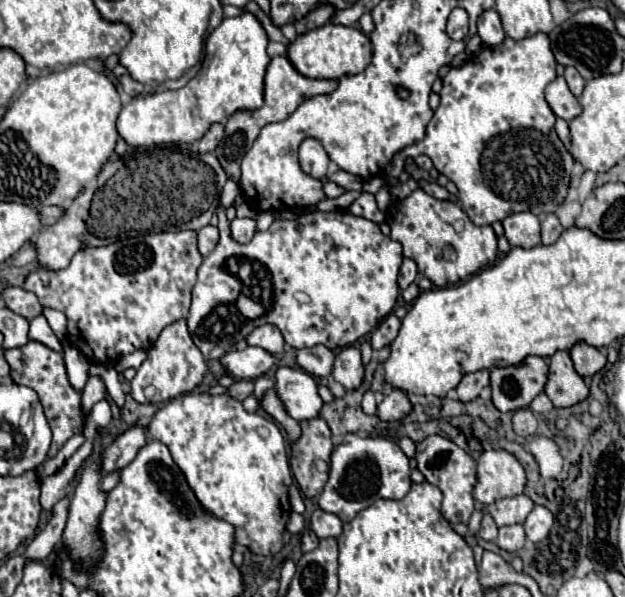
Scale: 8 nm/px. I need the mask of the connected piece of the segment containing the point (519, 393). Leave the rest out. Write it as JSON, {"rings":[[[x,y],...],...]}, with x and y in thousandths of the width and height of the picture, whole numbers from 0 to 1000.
{"rings":[[[842,596],[829,613],[790,616],[784,623],[787,673],[800,690],[845,683],[848,673],[870,653],[870,643],[874,603],[864,596]]]}

